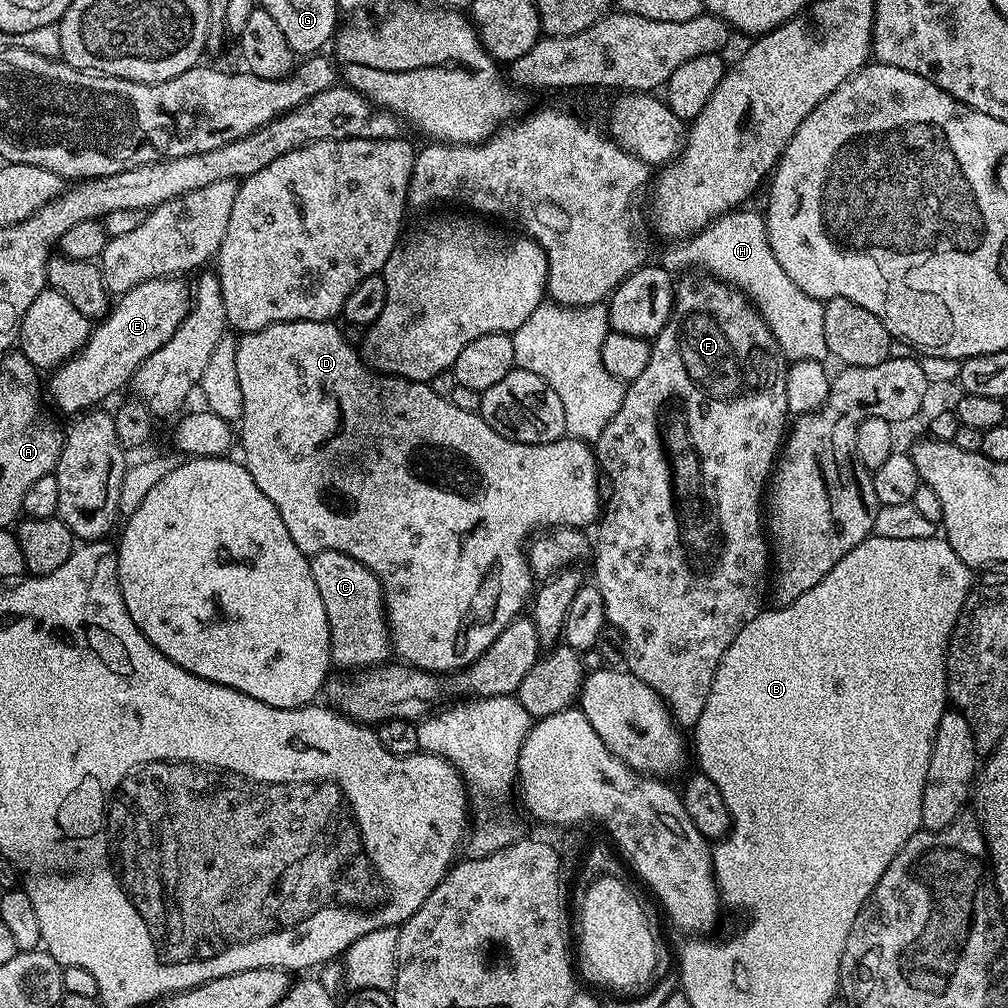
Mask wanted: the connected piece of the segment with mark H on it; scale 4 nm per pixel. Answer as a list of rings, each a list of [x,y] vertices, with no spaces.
[[[747,208],[735,209],[712,221],[695,236],[670,246],[659,265],[668,271],[678,268],[697,268],[715,276],[724,283],[740,289],[753,302],[778,342],[780,351],[789,361],[825,361],[828,355],[823,303],[812,299],[789,278],[786,270],[770,250],[768,225],[765,217]]]

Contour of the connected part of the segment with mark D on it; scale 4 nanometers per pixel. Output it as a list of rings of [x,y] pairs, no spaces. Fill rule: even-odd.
[[[327,320],[278,322],[257,332],[245,332],[237,339],[234,366],[237,367],[237,386],[242,390],[242,414],[238,421],[238,448],[244,451],[244,456],[242,455],[244,469],[250,474],[250,478],[254,478],[254,483],[258,485],[258,490],[262,490],[262,494],[266,494],[266,498],[270,498],[270,502],[274,502],[274,510],[278,510],[278,514],[282,514],[282,522],[286,525],[286,530],[290,530],[290,538],[294,538],[294,546],[305,549],[312,554],[322,550],[338,550],[358,562],[362,562],[362,566],[366,566],[380,579],[380,588],[384,591],[384,614],[388,617],[390,644],[394,649],[395,655],[397,652],[400,655],[397,657],[403,663],[414,668],[420,668],[423,672],[435,672],[437,674],[451,674],[457,670],[467,669],[469,664],[473,664],[488,649],[490,642],[494,642],[494,638],[498,638],[498,634],[502,634],[502,630],[506,630],[506,626],[510,626],[510,622],[523,613],[520,612],[523,608],[525,611],[526,605],[533,595],[534,577],[532,571],[528,569],[526,555],[526,541],[529,537],[537,530],[551,530],[559,527],[584,530],[587,529],[587,524],[595,525],[597,523],[598,517],[602,512],[602,492],[600,496],[602,473],[600,465],[596,463],[596,453],[585,441],[571,438],[555,440],[549,444],[523,444],[522,442],[514,442],[510,438],[502,438],[502,434],[498,434],[498,430],[490,430],[490,426],[480,417],[479,412],[458,409],[457,406],[451,403],[447,395],[442,394],[442,396],[439,396],[432,389],[433,385],[431,383],[389,378],[387,375],[369,368],[364,363],[359,351],[350,342],[346,342],[343,331],[339,327],[335,328],[336,326],[335,323]]]

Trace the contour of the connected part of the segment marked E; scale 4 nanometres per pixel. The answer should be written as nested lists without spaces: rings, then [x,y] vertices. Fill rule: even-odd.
[[[180,278],[147,280],[123,293],[117,299],[120,301],[111,305],[108,315],[89,331],[87,342],[55,369],[49,380],[47,377],[46,396],[58,411],[80,414],[103,405],[100,403],[107,396],[131,381],[142,361],[170,342],[174,330],[188,317],[190,307],[190,288],[182,281]]]

